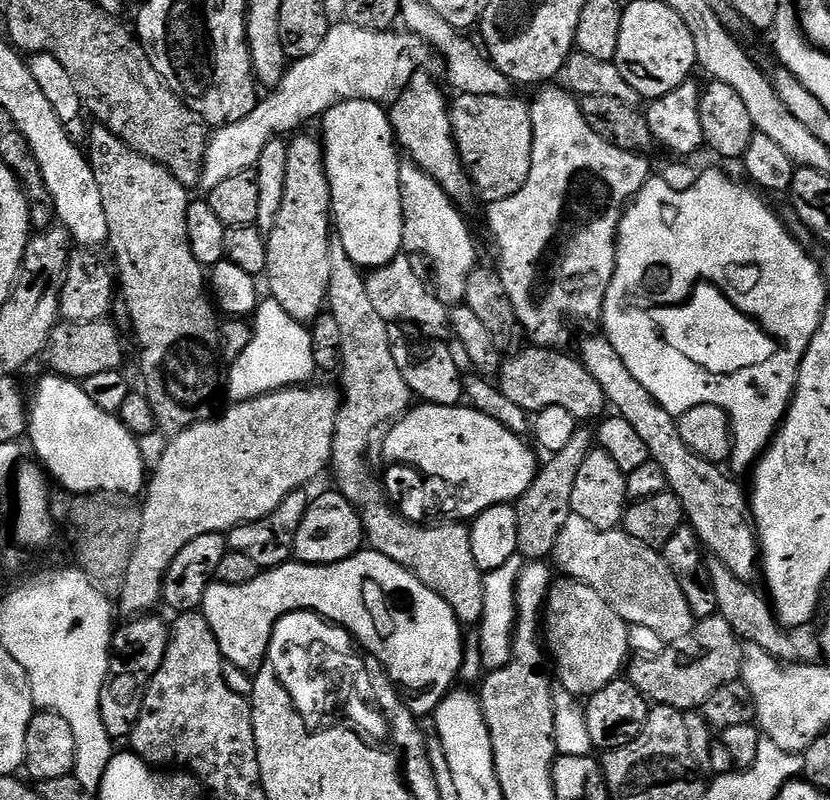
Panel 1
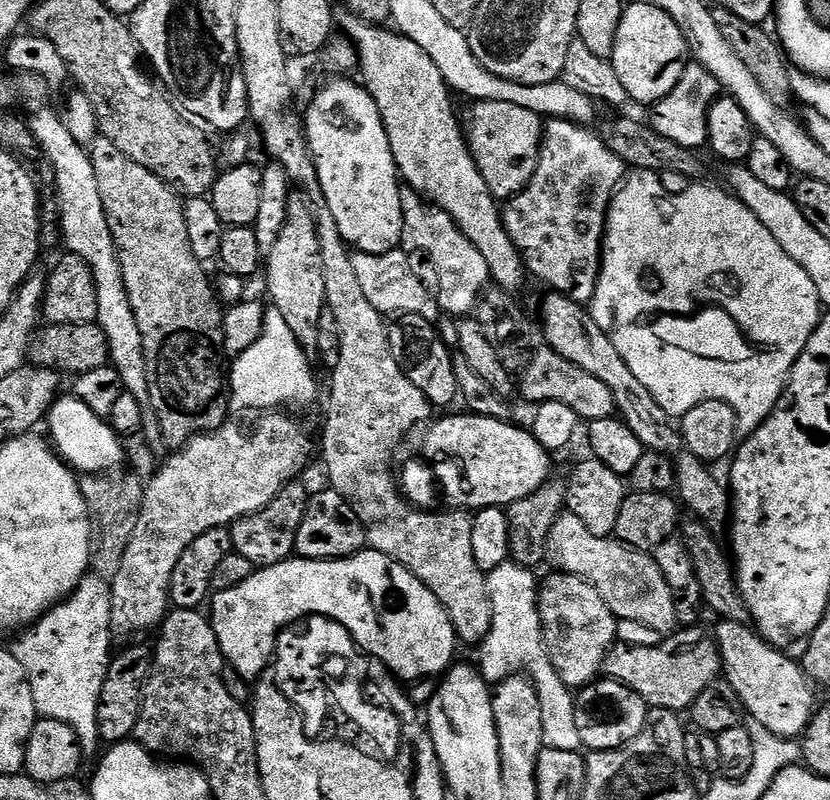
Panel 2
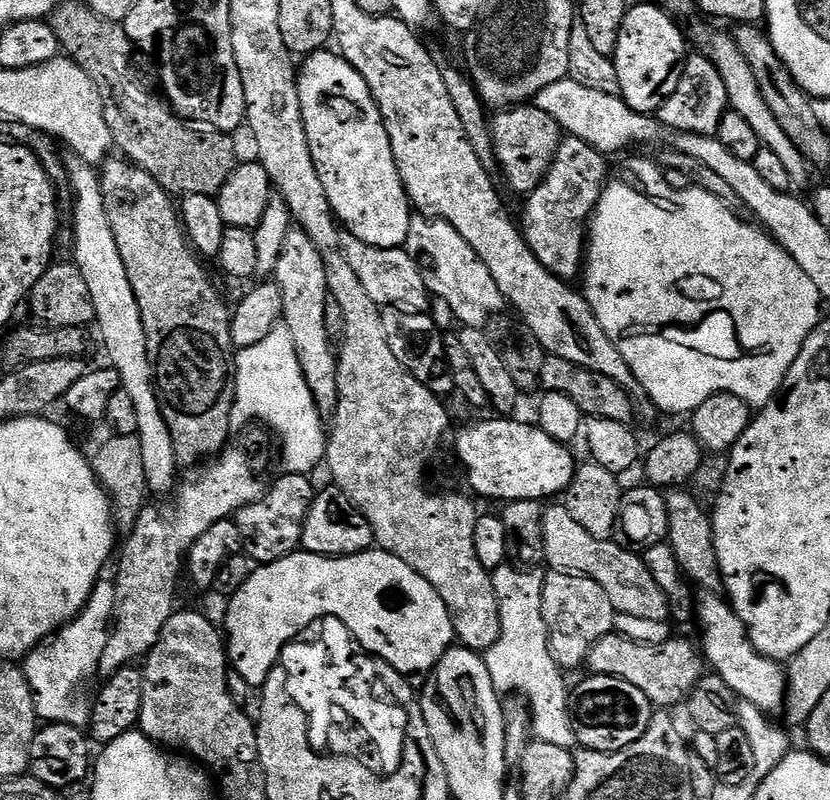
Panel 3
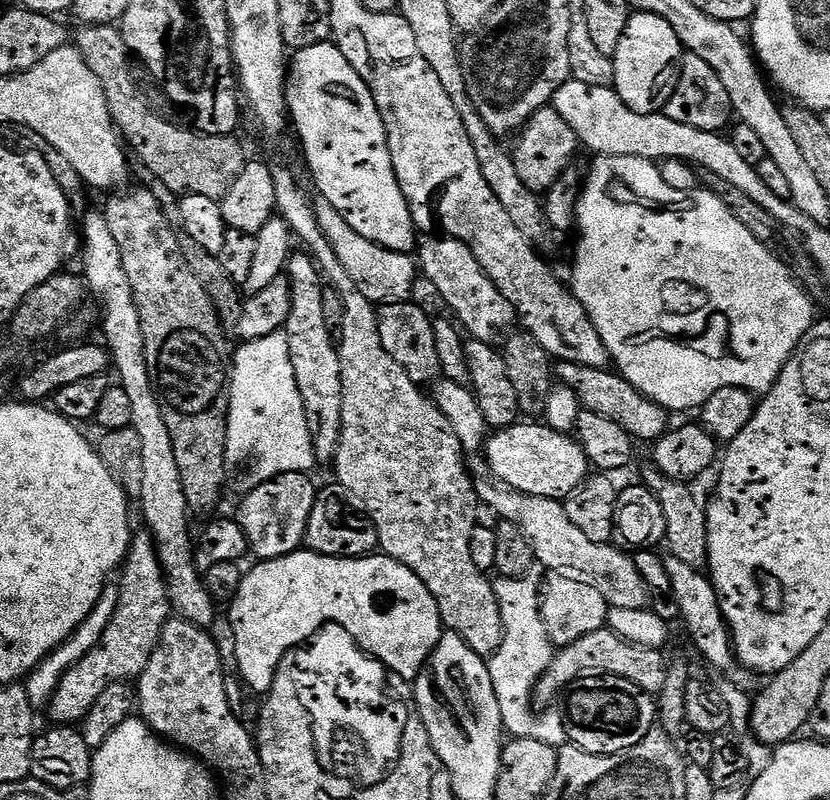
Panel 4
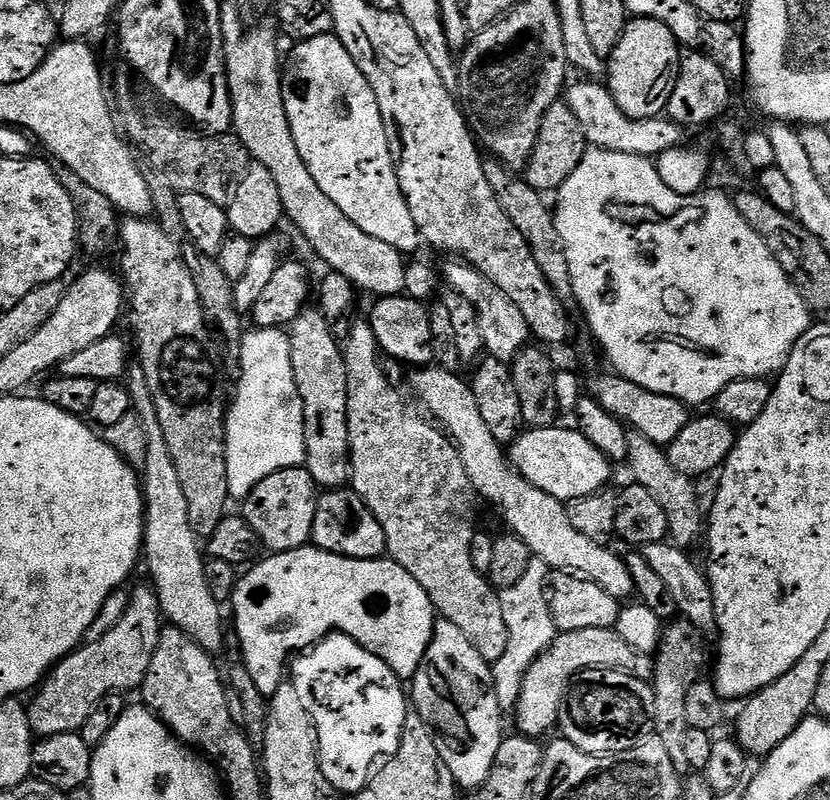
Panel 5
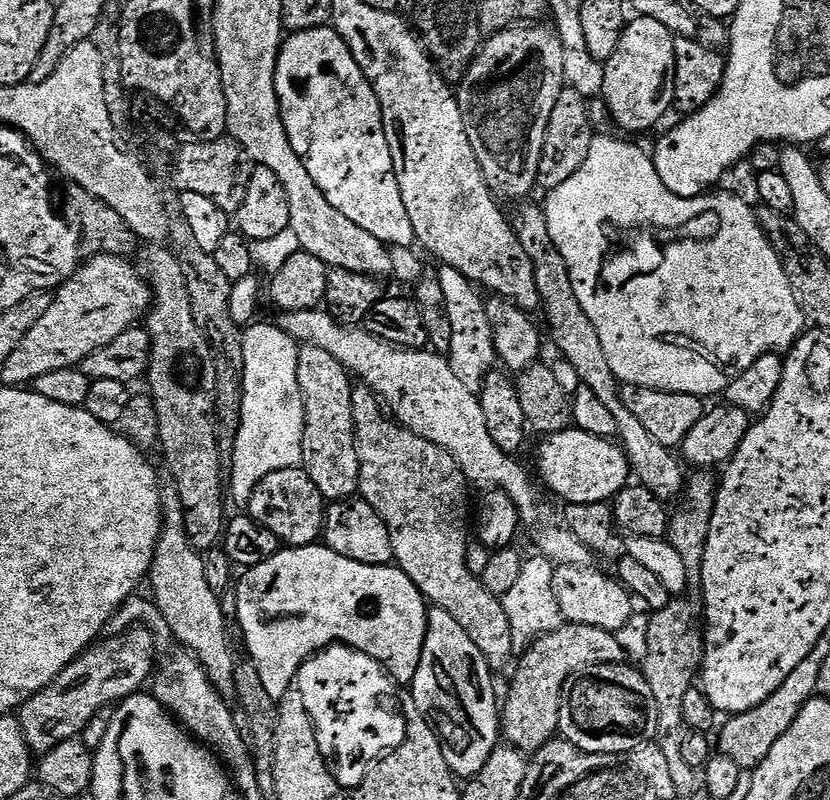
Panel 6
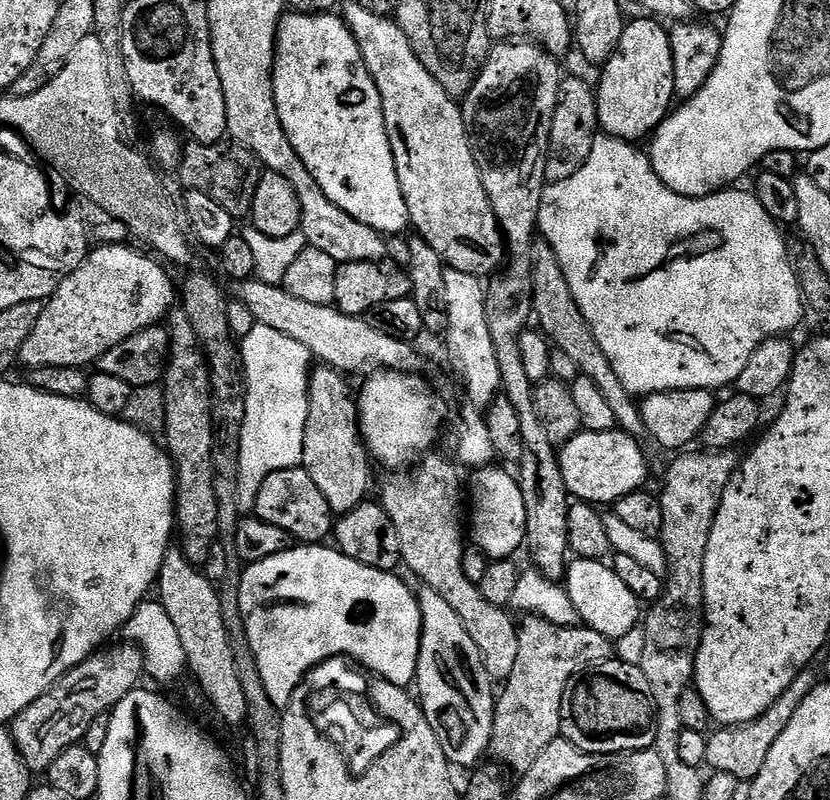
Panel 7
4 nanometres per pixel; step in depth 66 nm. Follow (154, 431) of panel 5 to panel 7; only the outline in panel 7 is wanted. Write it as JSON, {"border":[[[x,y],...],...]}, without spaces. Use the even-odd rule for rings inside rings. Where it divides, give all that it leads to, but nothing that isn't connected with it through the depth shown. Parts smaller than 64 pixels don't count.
{"border":[[[169,550],[164,553],[164,561],[160,567],[158,581],[158,599],[160,605],[170,614],[170,622],[178,629],[178,638],[182,641],[182,650],[186,650],[187,671],[192,672],[194,679],[200,683],[200,692],[208,699],[212,712],[224,724],[236,728],[247,721],[246,694],[242,691],[242,682],[238,679],[238,669],[234,666],[234,653],[230,651],[230,634],[226,634],[226,626],[222,622],[222,602],[217,585],[209,582],[208,577],[197,565],[190,563],[183,552]]]}

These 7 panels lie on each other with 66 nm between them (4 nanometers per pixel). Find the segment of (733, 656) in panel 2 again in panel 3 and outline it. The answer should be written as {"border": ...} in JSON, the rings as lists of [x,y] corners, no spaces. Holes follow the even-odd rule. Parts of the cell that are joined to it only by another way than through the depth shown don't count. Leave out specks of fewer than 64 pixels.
{"border":[[[701,591],[696,605],[696,620],[700,624],[702,655],[707,667],[734,690],[740,699],[758,706],[769,714],[779,713],[784,706],[788,690],[788,678],[781,661],[766,658],[754,646],[748,637],[748,628],[738,618],[727,599],[718,592]],[[704,643],[704,644],[703,644]]]}

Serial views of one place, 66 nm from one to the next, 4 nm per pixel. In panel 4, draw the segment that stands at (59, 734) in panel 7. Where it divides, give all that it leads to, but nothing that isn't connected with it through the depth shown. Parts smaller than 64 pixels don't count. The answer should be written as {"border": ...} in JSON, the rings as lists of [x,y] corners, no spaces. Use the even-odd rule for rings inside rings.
{"border":[[[147,530],[137,531],[132,537],[127,557],[119,569],[120,597],[117,610],[102,635],[101,641],[78,663],[70,666],[57,684],[56,692],[46,707],[46,714],[56,726],[76,726],[86,718],[90,706],[109,686],[135,681],[146,670],[150,654],[160,641],[160,631],[170,619],[172,603],[168,600],[168,587],[164,571]]]}

